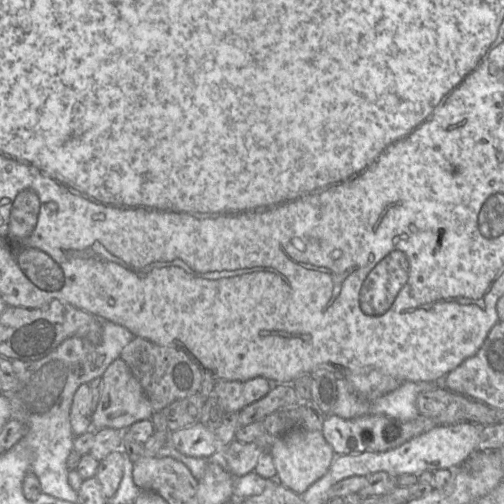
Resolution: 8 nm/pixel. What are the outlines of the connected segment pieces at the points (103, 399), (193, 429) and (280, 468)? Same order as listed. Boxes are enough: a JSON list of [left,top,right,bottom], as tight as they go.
[[91,357,153,434],[171,422,222,458],[269,427,336,496]]

